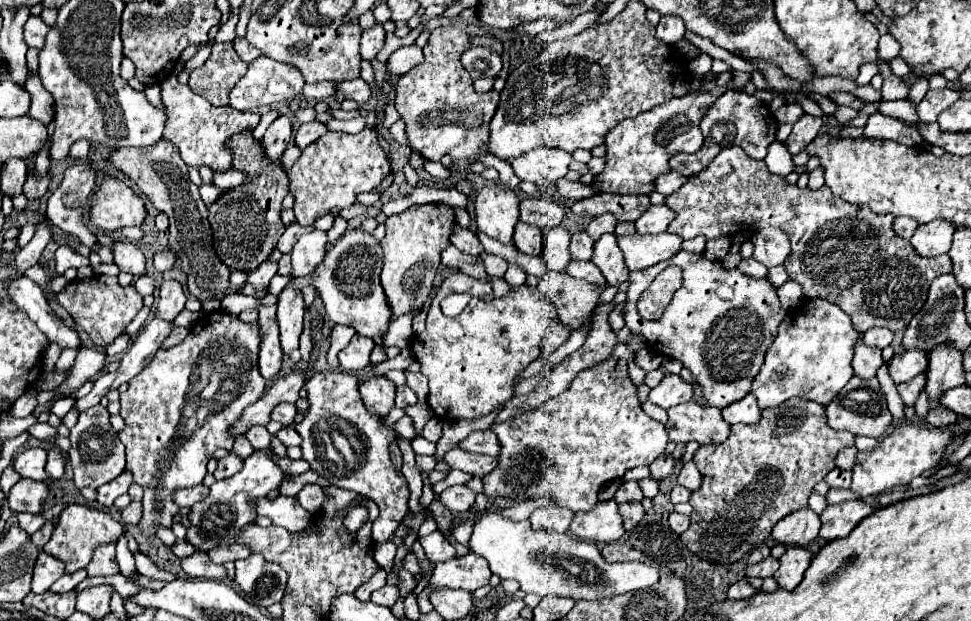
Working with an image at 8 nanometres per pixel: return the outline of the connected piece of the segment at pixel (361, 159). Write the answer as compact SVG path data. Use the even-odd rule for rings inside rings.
M364 128L358 134L328 132L318 142L302 150L298 162L290 168L290 192L294 196L294 214L298 224L312 226L332 208L350 208L358 194L372 192L390 174L390 160L378 142L374 128Z

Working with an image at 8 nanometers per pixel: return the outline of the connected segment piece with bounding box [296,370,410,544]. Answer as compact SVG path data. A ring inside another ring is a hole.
M340 370L314 372L304 388L308 390L310 412L300 424L296 424L296 430L302 436L300 448L304 460L312 466L314 472L328 478L330 484L374 500L380 508L380 516L374 522L372 538L378 544L386 542L398 528L402 516L408 512L410 496L404 476L394 470L388 456L388 446L396 438L394 432L386 428L376 414L370 414L364 408L354 374Z

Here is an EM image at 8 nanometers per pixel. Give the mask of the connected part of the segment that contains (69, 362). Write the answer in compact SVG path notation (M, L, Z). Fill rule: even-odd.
M66 349L62 350L59 359L56 362L56 371L65 371L71 368L77 356L77 350Z

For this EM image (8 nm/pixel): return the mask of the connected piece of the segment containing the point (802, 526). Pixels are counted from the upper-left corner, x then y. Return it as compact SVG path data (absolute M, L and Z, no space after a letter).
M802 508L794 514L788 514L774 526L772 540L784 546L808 546L818 538L820 516L810 508Z

